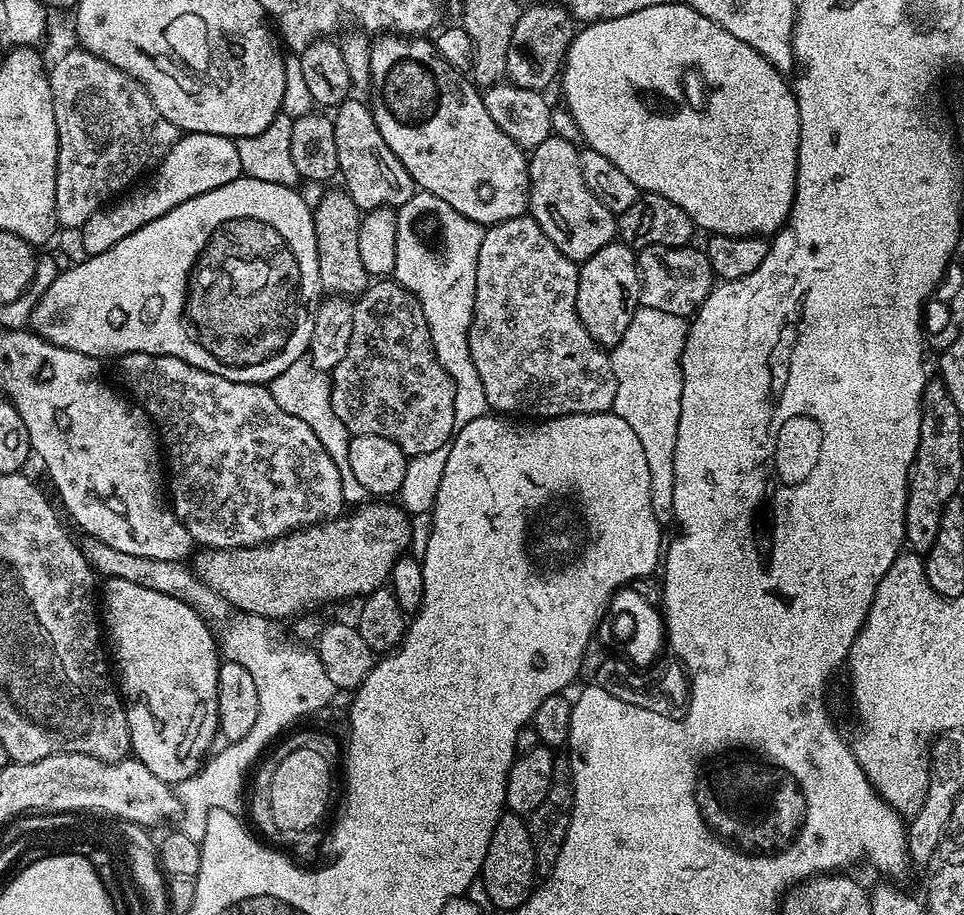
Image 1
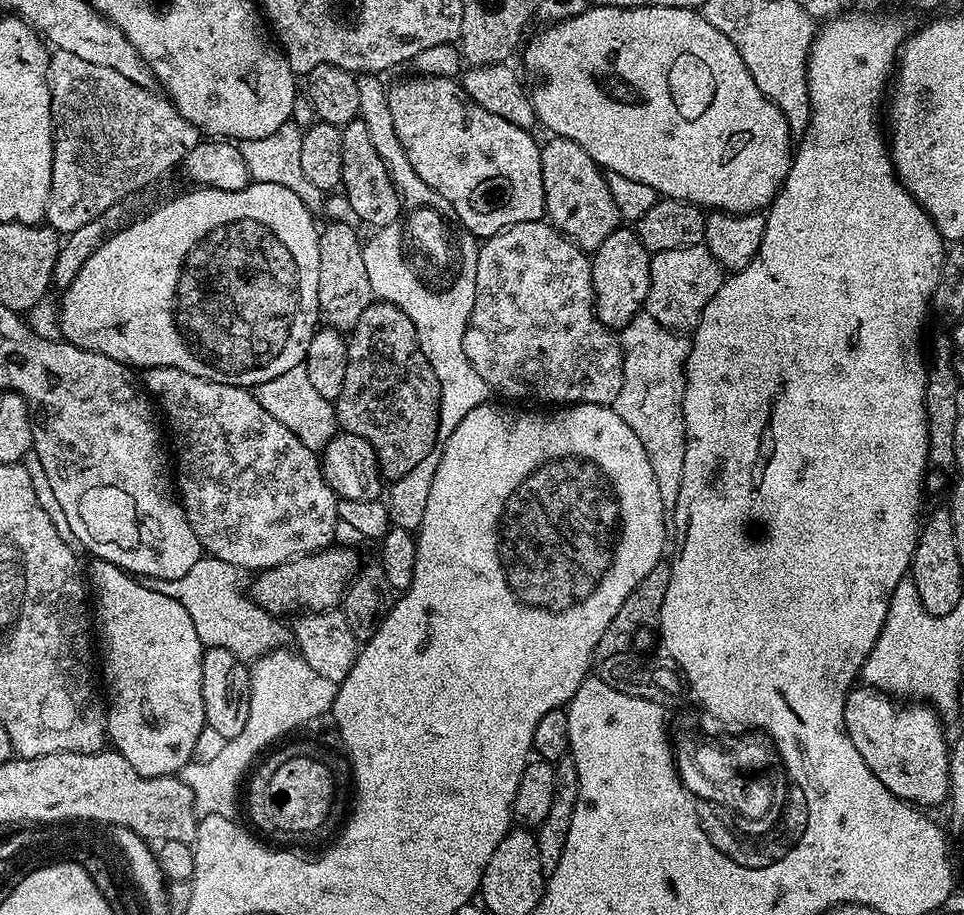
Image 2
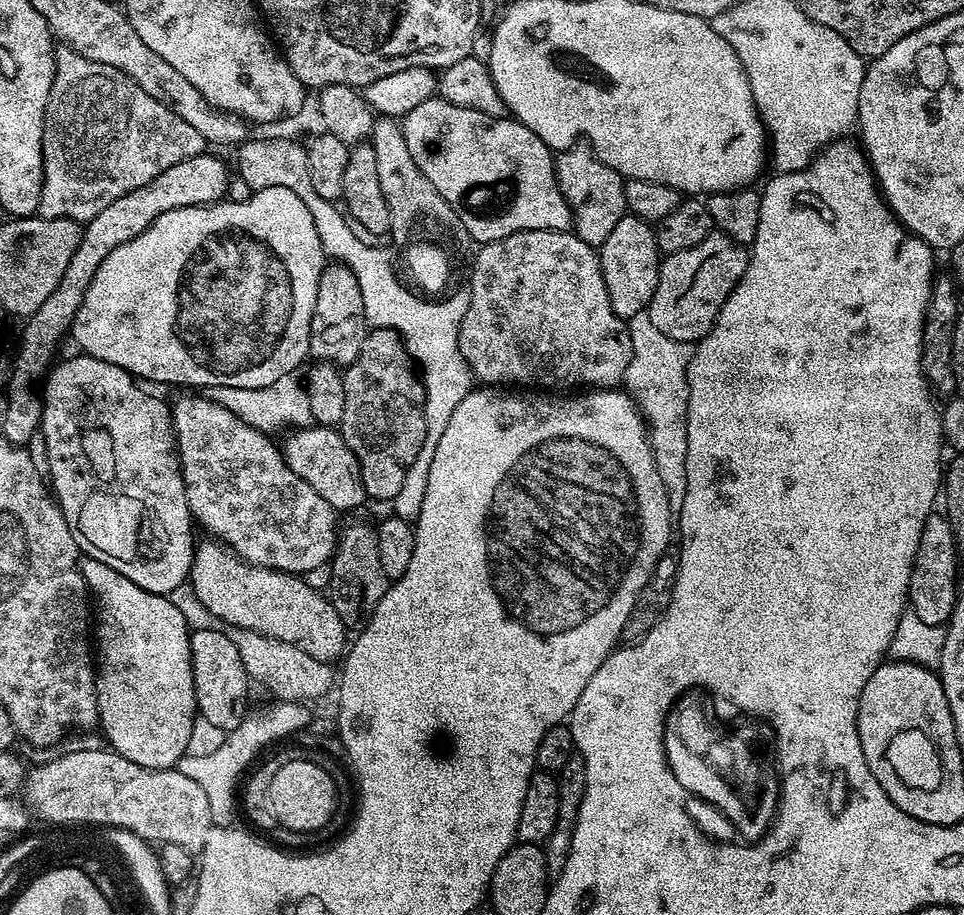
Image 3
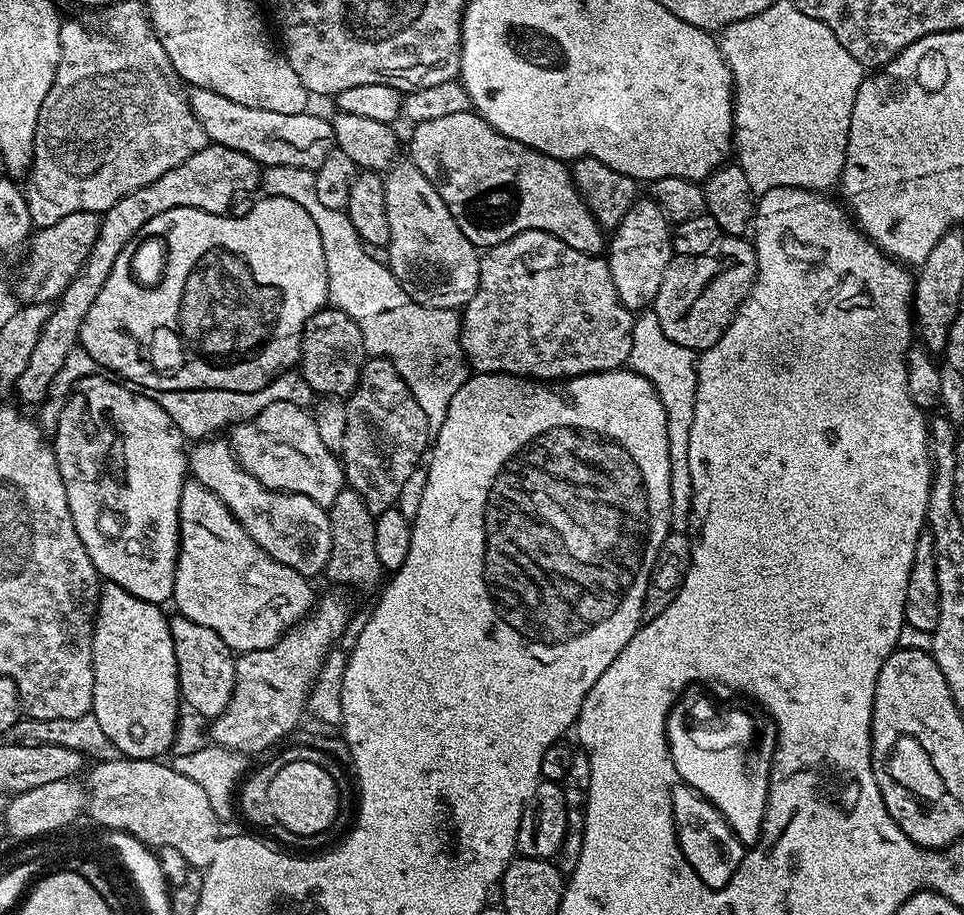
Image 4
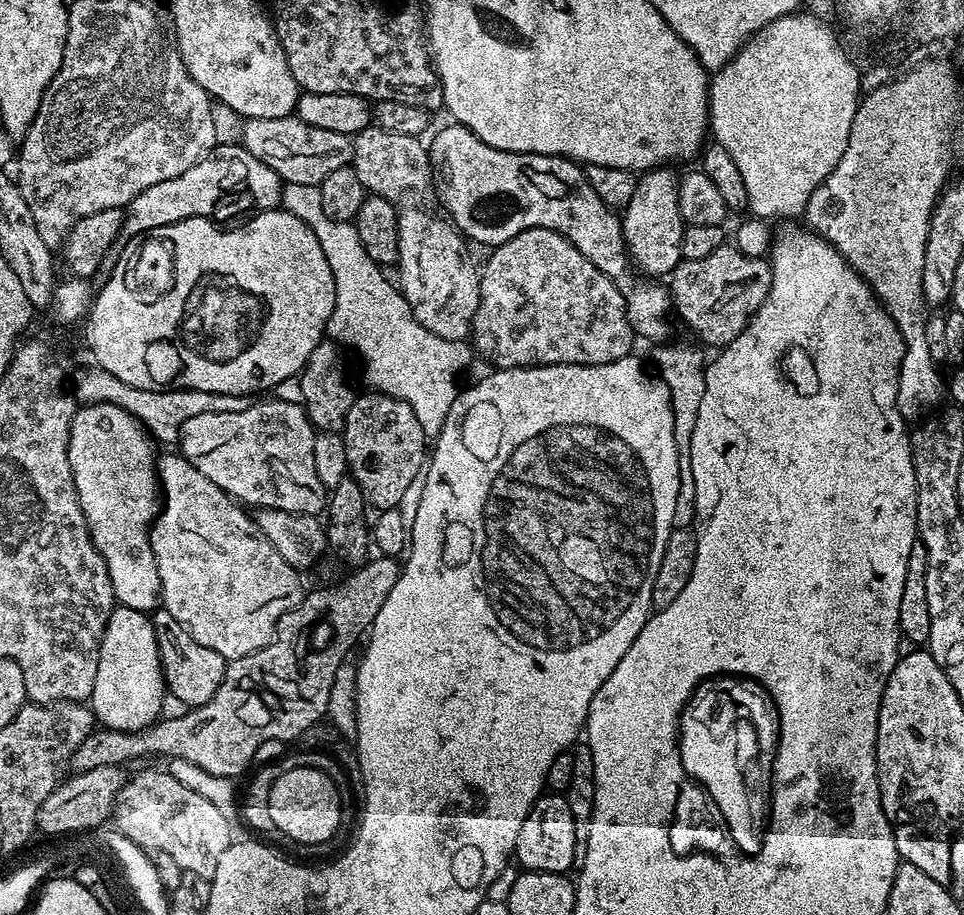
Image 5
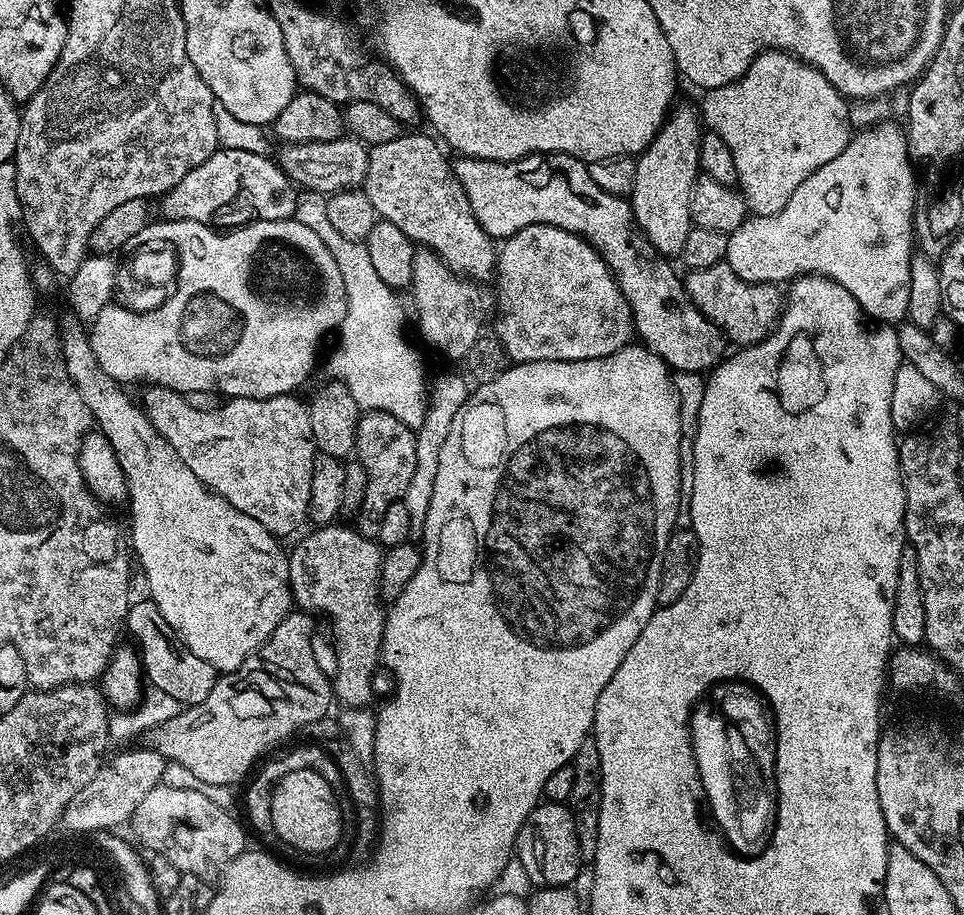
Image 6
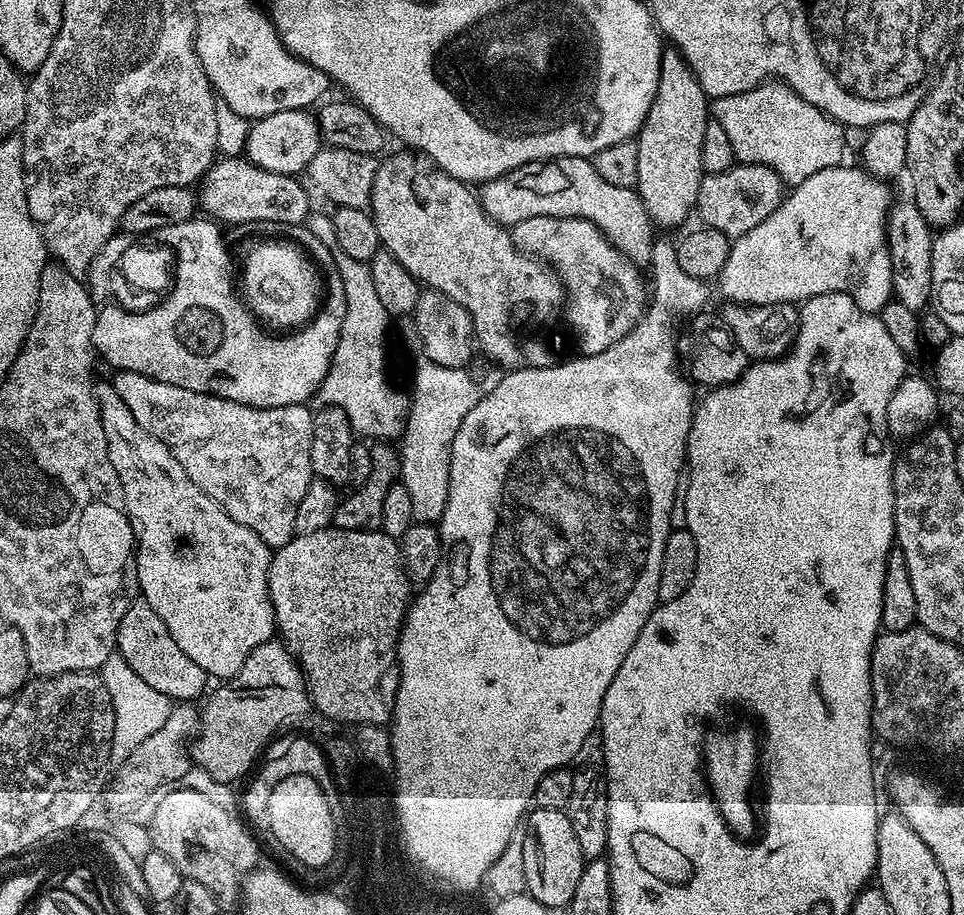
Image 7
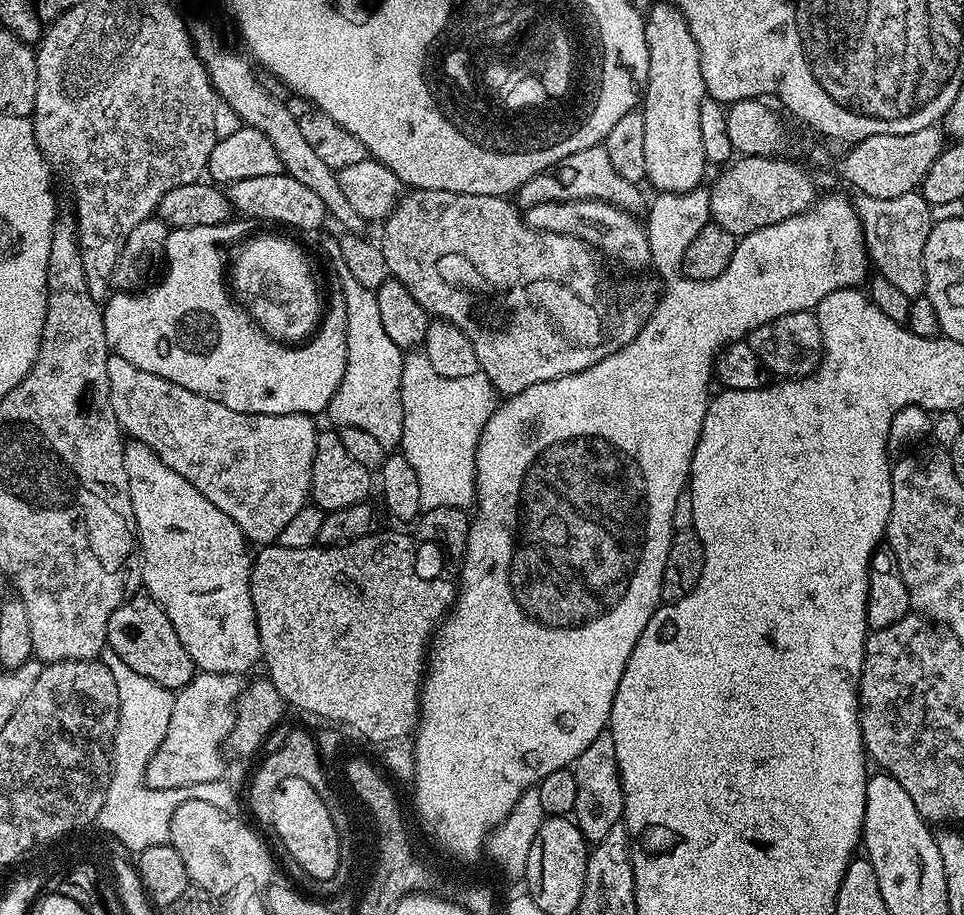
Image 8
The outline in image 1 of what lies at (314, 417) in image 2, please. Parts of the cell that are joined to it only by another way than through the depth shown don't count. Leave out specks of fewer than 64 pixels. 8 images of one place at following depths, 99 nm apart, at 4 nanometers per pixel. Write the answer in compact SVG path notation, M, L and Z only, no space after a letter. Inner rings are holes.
M301 358L298 362L290 362L290 366L282 370L282 374L275 376L270 381L270 387L274 394L274 402L278 402L278 406L282 406L286 414L294 414L294 418L302 418L302 422L306 422L306 426L314 430L318 442L326 446L326 454L334 458L338 466L338 474L344 480L345 485L355 485L354 470L350 470L350 446L348 445L350 433L346 430L342 418L334 414L331 379L316 369L311 360Z

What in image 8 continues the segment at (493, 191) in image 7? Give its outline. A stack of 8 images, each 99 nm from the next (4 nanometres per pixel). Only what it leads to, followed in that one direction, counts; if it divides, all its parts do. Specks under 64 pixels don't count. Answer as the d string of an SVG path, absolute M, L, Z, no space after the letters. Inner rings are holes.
M602 146L587 148L586 150L578 150L578 154L570 154L565 160L561 160L559 164L550 166L545 172L540 172L530 182L526 182L514 194L514 200L521 204L521 209L527 210L535 204L542 202L570 202L571 200L604 200L608 204L618 206L622 210L633 214L640 214L645 211L646 199L642 193L641 185L626 182L626 178L622 178L622 174L618 174L614 170L610 157Z

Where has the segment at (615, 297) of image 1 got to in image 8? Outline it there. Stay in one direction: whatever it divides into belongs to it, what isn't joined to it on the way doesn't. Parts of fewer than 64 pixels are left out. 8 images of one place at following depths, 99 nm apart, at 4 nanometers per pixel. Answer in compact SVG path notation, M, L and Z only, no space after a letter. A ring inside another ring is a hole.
M671 2L653 3L646 13L644 29L650 50L648 85L642 93L642 111L646 122L646 180L649 185L652 183L656 187L657 193L689 192L705 183L704 168L706 169L700 133L700 112L706 93L698 42L694 42L694 34L690 34L690 26L684 15Z

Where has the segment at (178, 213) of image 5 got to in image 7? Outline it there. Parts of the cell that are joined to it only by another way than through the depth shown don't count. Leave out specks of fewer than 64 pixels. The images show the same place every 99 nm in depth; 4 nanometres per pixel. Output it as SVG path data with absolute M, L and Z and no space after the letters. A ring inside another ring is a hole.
M246 158L240 160L217 159L204 173L198 184L198 208L205 217L213 216L216 220L225 220L228 224L300 224L303 225L310 215L308 208L309 189L299 183L297 177L286 174L274 174L254 166Z

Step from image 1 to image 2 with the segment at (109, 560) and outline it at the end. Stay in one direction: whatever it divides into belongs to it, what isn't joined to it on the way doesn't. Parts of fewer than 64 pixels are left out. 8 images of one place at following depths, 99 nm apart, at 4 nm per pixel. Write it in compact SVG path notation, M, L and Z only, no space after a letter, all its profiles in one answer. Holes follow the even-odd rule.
M208 556L194 562L182 578L173 580L151 581L151 588L166 594L166 598L174 598L174 602L182 602L186 614L190 614L190 622L198 630L198 638L205 648L221 648L230 650L230 654L240 657L245 662L255 662L260 656L275 648L285 647L290 640L290 628L283 619L277 618L264 608L257 606L251 595L240 593L236 585L238 569L230 562L222 562L218 558Z

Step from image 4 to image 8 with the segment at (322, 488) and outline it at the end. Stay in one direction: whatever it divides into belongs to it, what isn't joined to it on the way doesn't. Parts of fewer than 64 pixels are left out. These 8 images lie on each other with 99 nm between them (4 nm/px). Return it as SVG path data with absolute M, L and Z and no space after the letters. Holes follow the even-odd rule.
M109 355L106 362L106 374L110 382L108 397L114 406L114 414L118 418L121 429L131 439L141 440L143 444L150 446L152 453L162 462L166 462L166 466L170 466L170 470L182 474L182 478L186 478L186 482L190 482L190 486L194 486L202 495L210 498L210 502L214 502L214 506L218 506L218 510L222 510L222 514L226 514L240 527L245 540L256 546L277 543L283 528L290 522L290 518L294 518L294 514L298 514L298 510L302 510L309 503L312 490L312 463L314 462L318 431L318 425L315 424L317 421L313 417L302 414L246 414L238 410L230 410L230 406L222 406L222 402L202 398L202 394L194 394L194 390L186 390L186 386L178 386L166 378L158 378L158 374L146 374L146 370L138 370L131 362L126 362L126 358L118 358L113 355Z

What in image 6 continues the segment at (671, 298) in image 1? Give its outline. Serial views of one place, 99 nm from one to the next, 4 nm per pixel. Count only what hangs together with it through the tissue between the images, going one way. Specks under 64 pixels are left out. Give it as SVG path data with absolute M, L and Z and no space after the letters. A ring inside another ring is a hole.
M726 262L706 266L705 268L693 268L687 273L684 280L684 291L692 300L692 305L703 314L715 328L719 328L729 341L732 340L736 346L747 346L759 344L765 336L771 333L781 311L782 292L775 284L747 284Z

